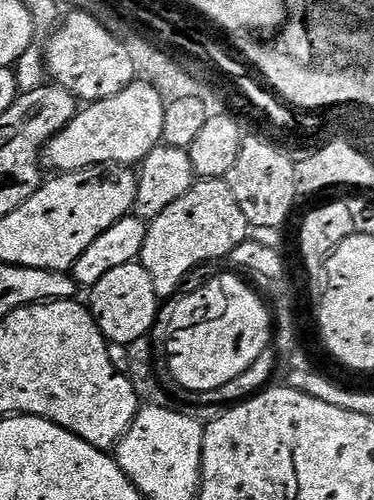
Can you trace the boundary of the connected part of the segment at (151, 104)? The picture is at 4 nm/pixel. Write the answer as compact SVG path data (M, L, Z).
M132 83L122 92L83 106L74 120L50 140L50 159L62 173L95 165L141 164L146 154L159 146L167 106L163 92L154 83Z

